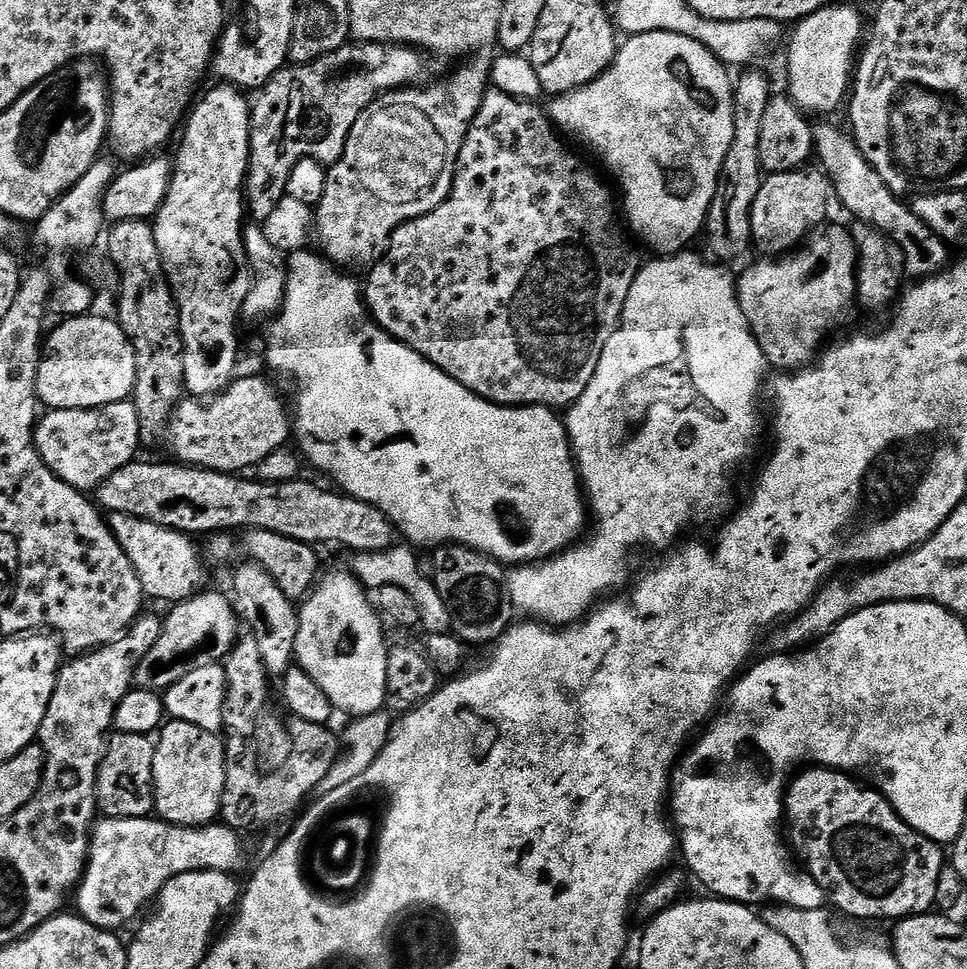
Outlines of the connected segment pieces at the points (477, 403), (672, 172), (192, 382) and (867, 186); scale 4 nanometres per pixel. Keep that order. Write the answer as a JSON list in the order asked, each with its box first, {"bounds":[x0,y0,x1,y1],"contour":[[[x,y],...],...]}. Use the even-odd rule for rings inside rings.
[{"bounds":[268,251,590,566],"contour":[[[295,251],[287,257],[288,262],[288,294],[282,313],[273,321],[274,328],[268,332],[268,364],[285,372],[288,376],[296,376],[300,383],[300,397],[294,404],[294,440],[300,443],[299,451],[303,459],[313,464],[320,472],[329,472],[339,491],[358,498],[362,502],[370,502],[382,510],[396,525],[397,533],[405,536],[409,545],[417,549],[435,549],[445,544],[465,544],[491,556],[493,560],[505,566],[519,566],[549,559],[577,543],[585,535],[590,516],[586,511],[586,496],[582,491],[582,481],[576,466],[576,457],[572,442],[568,438],[568,430],[563,419],[560,420],[555,411],[545,408],[543,404],[526,404],[509,406],[495,404],[462,386],[450,374],[446,374],[434,362],[430,362],[422,354],[418,354],[408,344],[396,340],[370,315],[362,284],[338,270],[337,265],[325,258],[319,251]]]},{"bounds":[546,33,734,254],"contour":[[[642,33],[629,35],[624,41],[614,62],[597,80],[555,97],[546,111],[565,137],[573,136],[586,147],[596,148],[612,167],[624,191],[622,212],[627,227],[632,227],[656,251],[653,253],[675,254],[691,245],[688,243],[692,235],[699,228],[701,231],[708,219],[720,171],[726,154],[730,154],[730,142],[734,142],[734,80],[728,77],[729,69],[705,45],[682,34]]]},{"bounds":[152,82,254,398],"contour":[[[227,82],[217,85],[217,88],[210,89],[204,97],[201,95],[187,113],[186,123],[182,128],[184,141],[181,142],[176,156],[174,155],[172,182],[152,224],[154,238],[158,242],[158,254],[162,258],[164,271],[168,274],[168,281],[172,284],[172,292],[175,293],[180,307],[184,386],[196,398],[211,398],[230,387],[232,381],[237,379],[236,359],[240,356],[240,336],[236,333],[236,323],[241,323],[244,303],[254,279],[248,269],[244,249],[246,181],[254,147],[252,104],[244,97],[247,95],[241,89]]]},{"bounds":[813,122,949,278],"contour":[[[820,122],[813,127],[814,156],[822,165],[823,171],[828,173],[828,179],[834,189],[835,199],[844,203],[844,208],[861,224],[869,224],[886,234],[904,252],[904,266],[907,275],[912,278],[927,278],[945,271],[949,267],[949,245],[940,237],[935,236],[930,226],[912,213],[907,203],[903,204],[901,197],[886,186],[882,174],[870,166],[868,159],[856,144],[856,137],[851,131],[839,128],[832,122]]]}]

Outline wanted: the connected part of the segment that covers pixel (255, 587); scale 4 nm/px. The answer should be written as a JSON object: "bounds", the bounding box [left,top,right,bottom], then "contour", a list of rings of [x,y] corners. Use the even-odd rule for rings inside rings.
{"bounds":[234,561,300,677],"contour":[[[243,561],[234,574],[234,602],[240,618],[250,626],[250,634],[258,642],[258,650],[263,656],[263,664],[269,675],[283,677],[295,659],[296,642],[300,617],[295,603],[282,593],[281,587],[274,582],[273,576],[263,565]]]}

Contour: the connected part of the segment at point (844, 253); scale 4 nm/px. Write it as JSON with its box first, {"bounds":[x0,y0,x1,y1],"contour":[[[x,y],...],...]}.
{"bounds":[736,223,858,370],"contour":[[[829,223],[823,229],[813,231],[795,250],[780,254],[777,260],[760,260],[744,273],[739,273],[736,297],[746,314],[748,328],[754,334],[758,346],[762,346],[764,357],[776,370],[799,370],[809,367],[817,359],[816,347],[824,340],[824,331],[836,324],[857,303],[856,275],[858,257],[856,243],[847,227]]]}

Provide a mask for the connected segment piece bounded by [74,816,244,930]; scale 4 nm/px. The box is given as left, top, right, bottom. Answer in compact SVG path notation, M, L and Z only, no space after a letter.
M117 816L115 818L104 818L95 825L92 834L92 847L88 850L88 864L84 867L84 877L80 880L78 887L75 889L74 897L76 896L75 911L84 919L89 920L94 926L99 928L107 928L109 930L120 930L123 924L128 924L148 903L155 901L159 897L163 888L166 886L168 880L174 878L176 875L186 874L188 871L206 871L218 870L219 872L236 872L237 869L244 862L244 846L237 834L239 832L231 825L220 824L221 822L213 822L205 825L203 828L183 828L177 824L168 824L166 821L159 818L149 818L147 816L139 816L138 818L122 818Z

